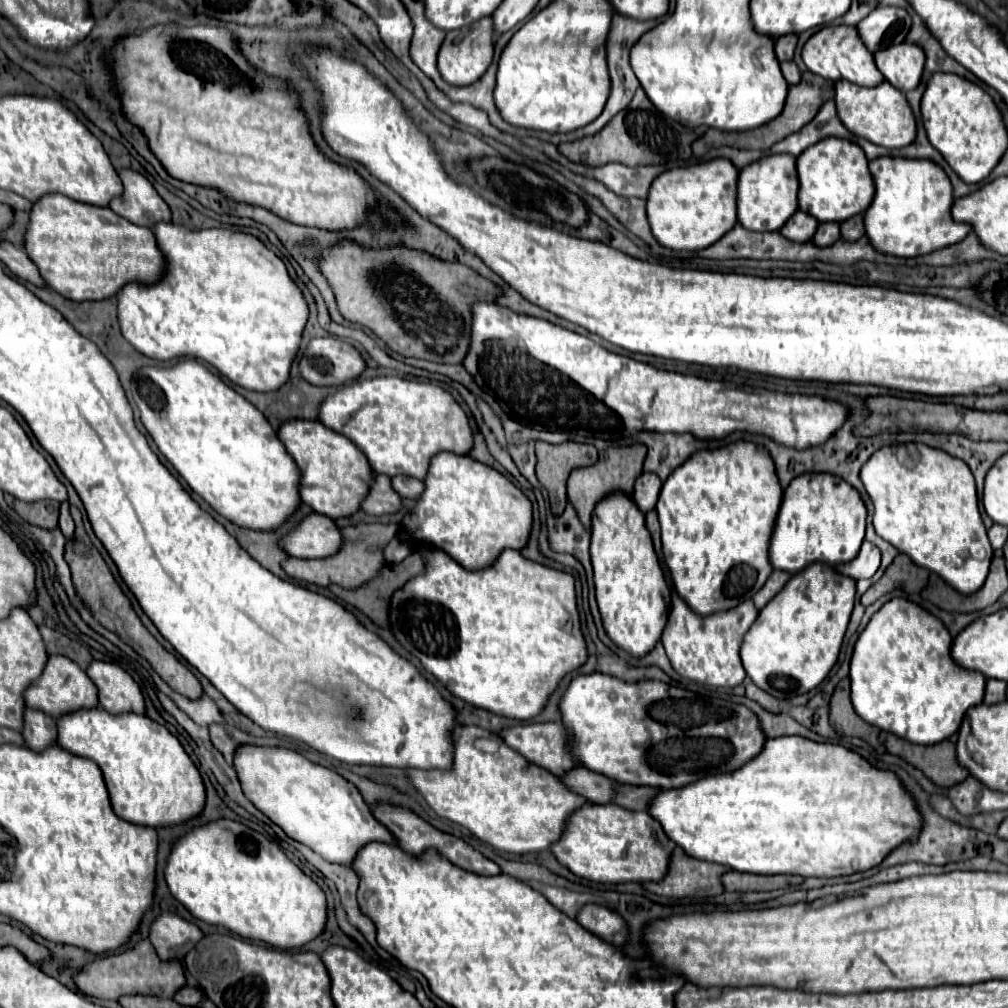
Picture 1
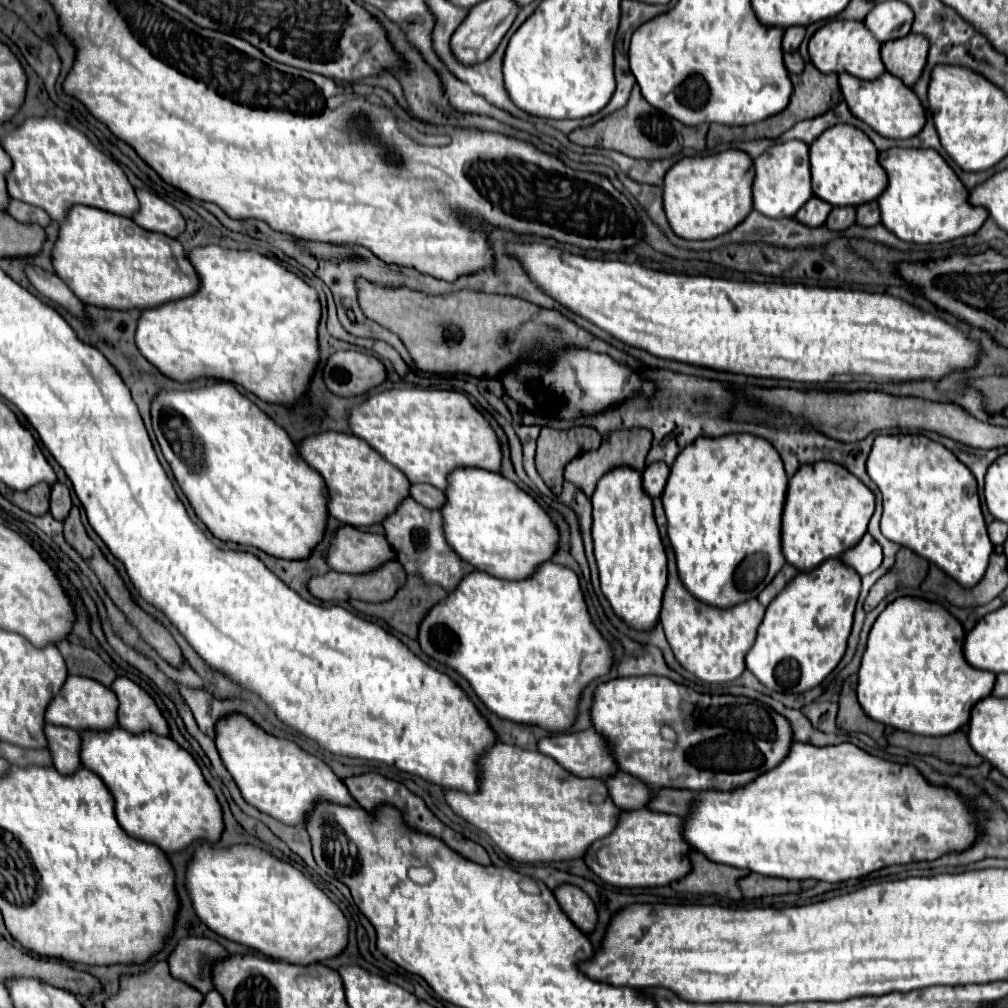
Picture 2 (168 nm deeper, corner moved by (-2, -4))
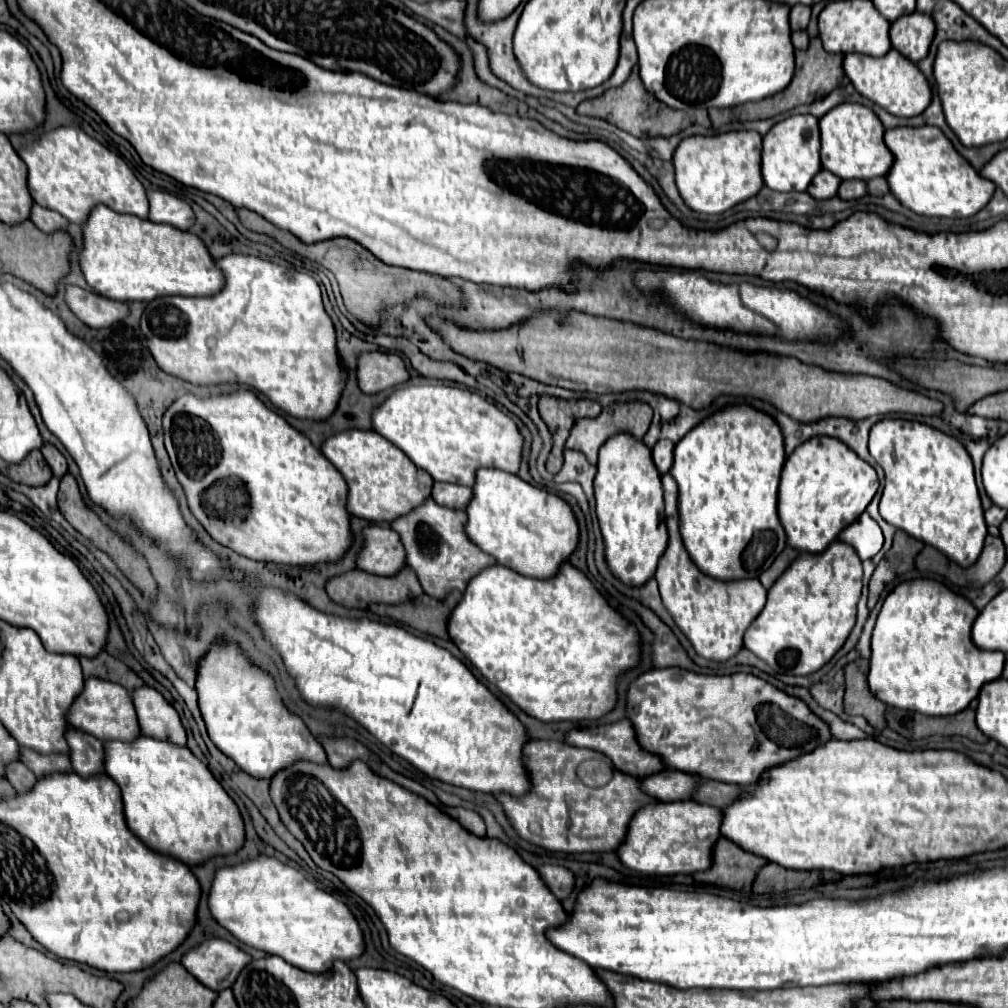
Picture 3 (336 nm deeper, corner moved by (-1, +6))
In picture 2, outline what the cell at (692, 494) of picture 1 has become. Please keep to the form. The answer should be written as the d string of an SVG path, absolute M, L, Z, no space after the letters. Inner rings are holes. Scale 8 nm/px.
M753 434L699 438L677 456L661 500L667 516L667 534L677 558L679 578L697 600L715 608L737 606L757 598L783 568L781 512L785 504L785 490L787 476L779 454L767 440ZM757 554L765 556L765 560L751 560Z

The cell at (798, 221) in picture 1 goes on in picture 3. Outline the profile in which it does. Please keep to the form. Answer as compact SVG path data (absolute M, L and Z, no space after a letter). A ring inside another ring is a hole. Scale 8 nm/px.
M820 170L820 172L814 176L814 180L810 182L808 192L810 192L814 198L818 198L818 200L828 200L828 198L836 196L840 182L842 182L842 180L840 180L836 174L832 176L832 174L828 174L828 170Z

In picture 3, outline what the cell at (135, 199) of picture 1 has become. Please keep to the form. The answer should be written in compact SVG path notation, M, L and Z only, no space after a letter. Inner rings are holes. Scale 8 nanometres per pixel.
M148 190L148 200L150 200L148 220L170 224L180 230L190 230L190 226L194 224L194 212L184 200L162 190Z

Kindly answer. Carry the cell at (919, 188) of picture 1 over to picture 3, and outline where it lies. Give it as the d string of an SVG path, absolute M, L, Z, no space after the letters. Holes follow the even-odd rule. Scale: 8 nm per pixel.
M898 126L892 130L886 130L886 146L890 148L890 152L894 154L894 164L888 172L888 184L890 184L890 192L910 210L914 210L916 214L924 214L924 216L944 216L944 218L966 218L972 216L976 212L980 212L992 198L996 186L994 182L990 182L988 178L982 178L980 172L964 158L956 152L956 148L952 146L952 142L944 136L944 132L936 126L918 126L918 128L910 128L910 126Z

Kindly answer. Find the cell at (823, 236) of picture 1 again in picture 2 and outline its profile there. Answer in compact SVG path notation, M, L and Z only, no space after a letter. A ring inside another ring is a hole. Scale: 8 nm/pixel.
M833 208L825 226L833 232L843 232L855 222L855 208Z

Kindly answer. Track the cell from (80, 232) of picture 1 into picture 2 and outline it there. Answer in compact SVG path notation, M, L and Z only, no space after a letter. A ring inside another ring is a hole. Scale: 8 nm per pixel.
M71 206L59 226L51 264L69 290L83 302L101 308L151 308L175 298L191 296L199 280L175 238L147 232L131 218L91 206Z

